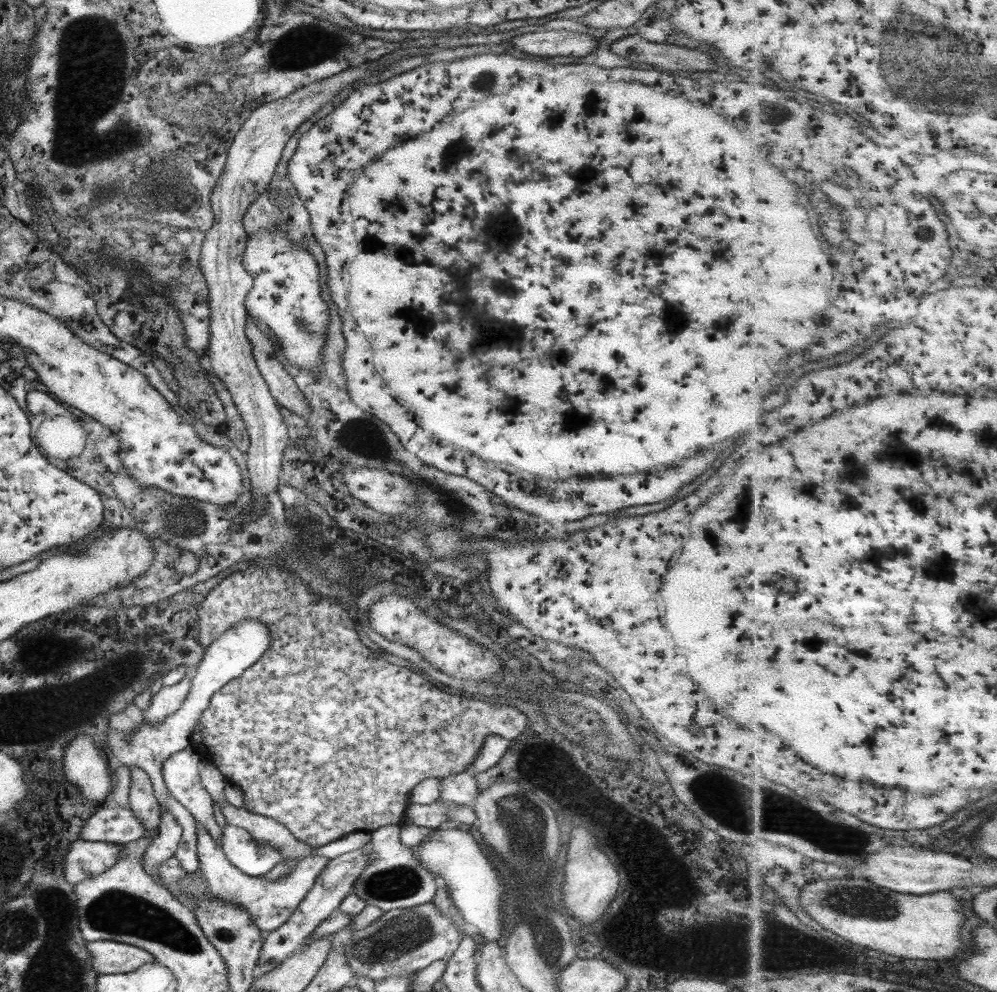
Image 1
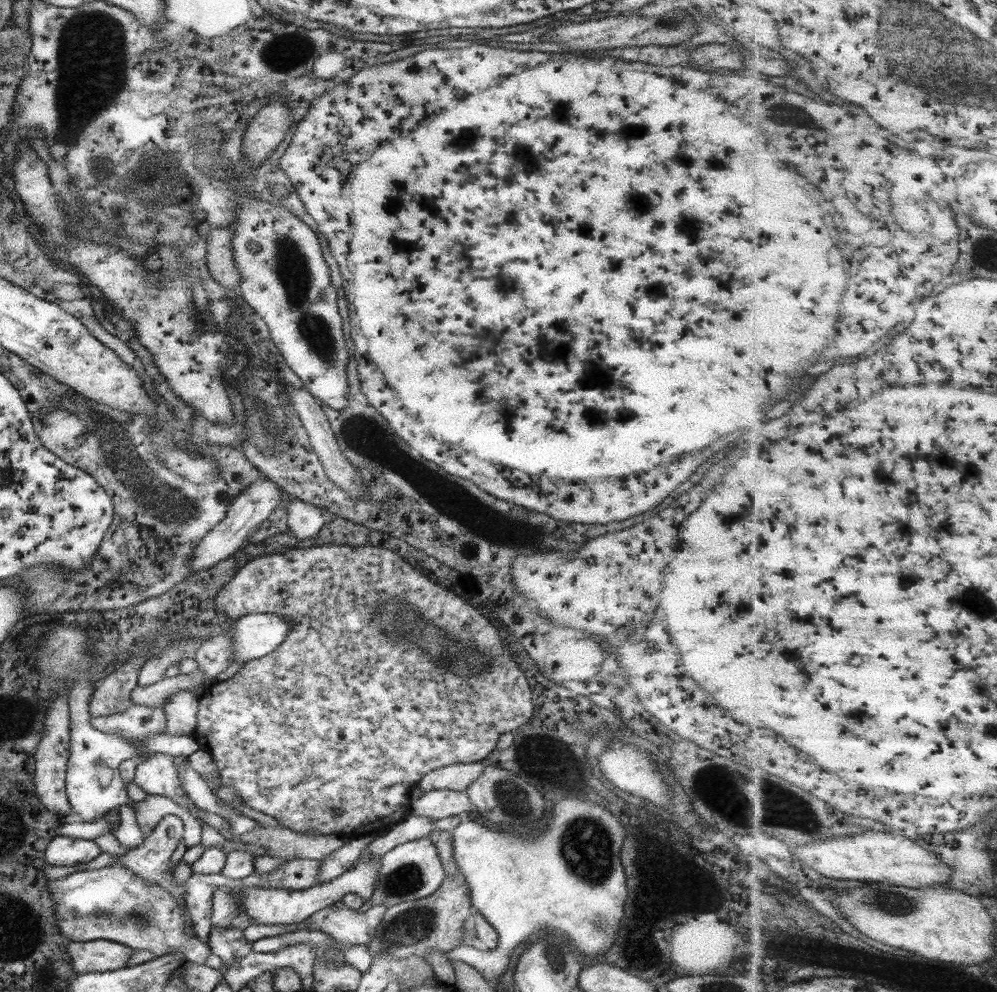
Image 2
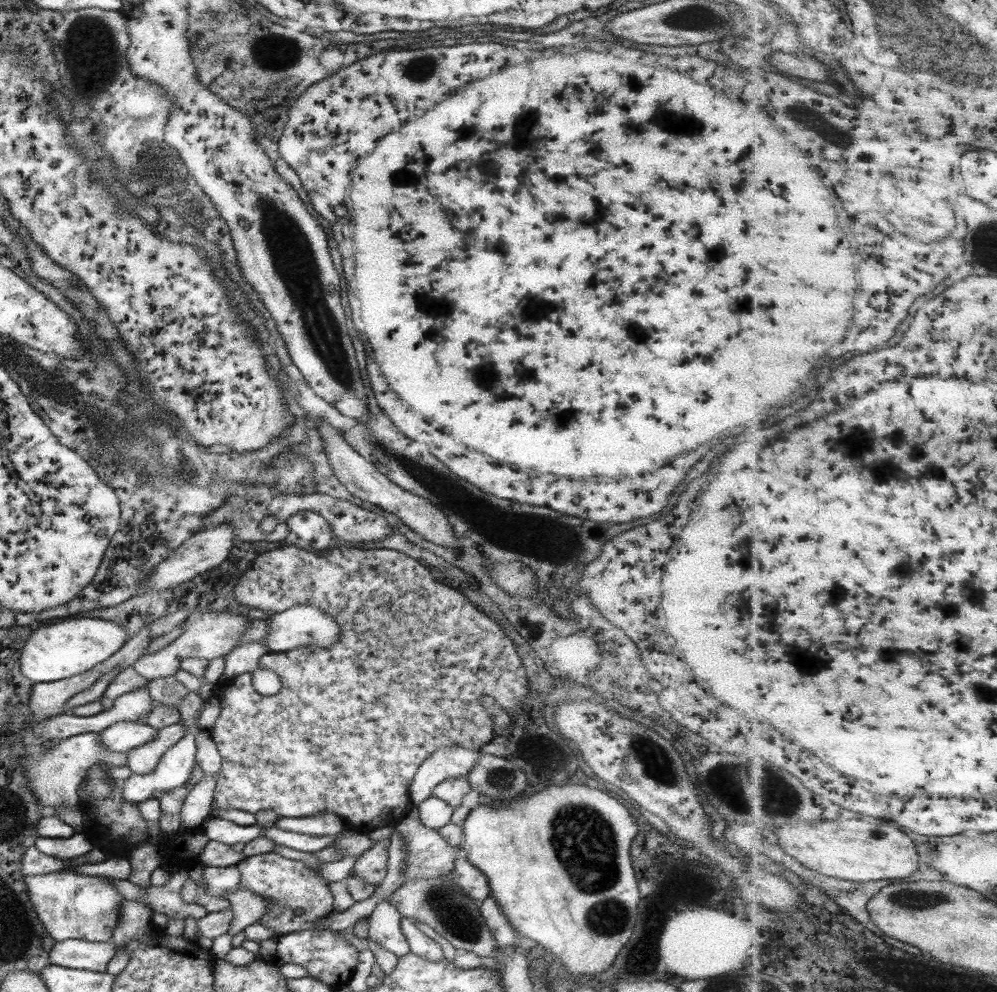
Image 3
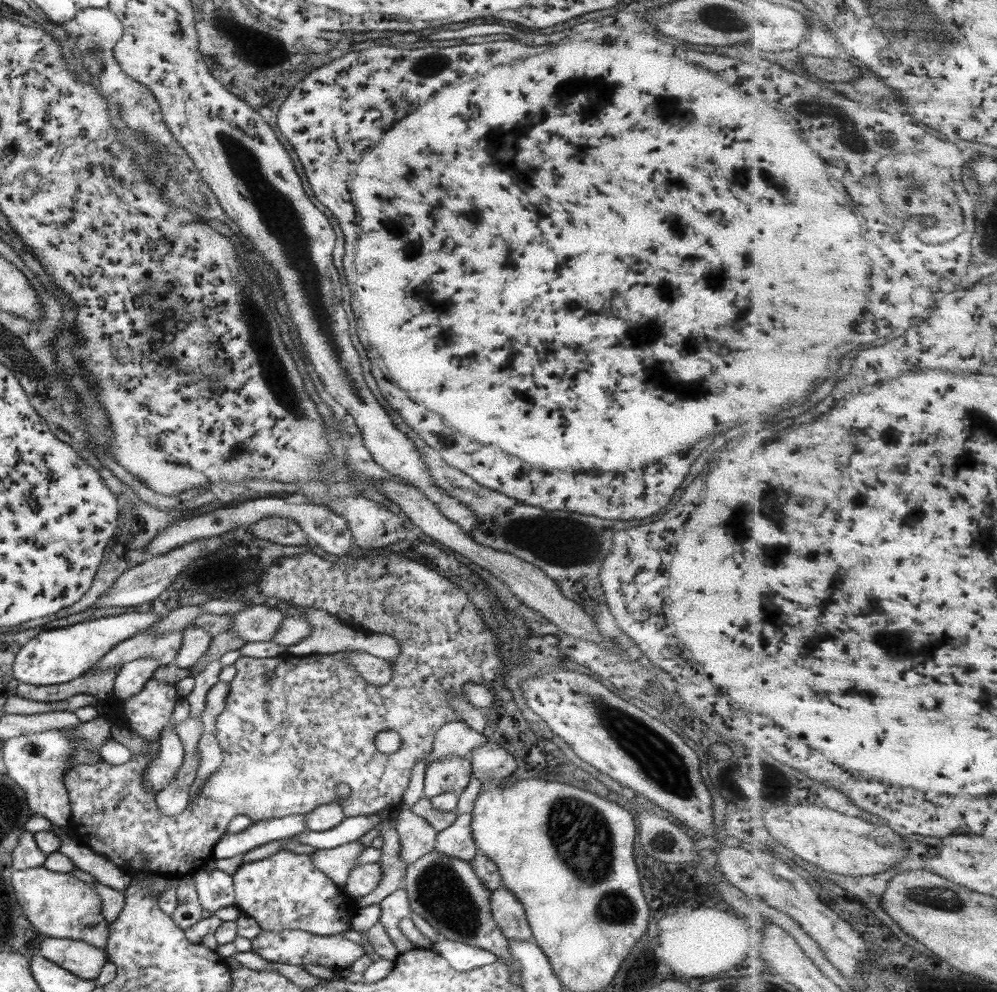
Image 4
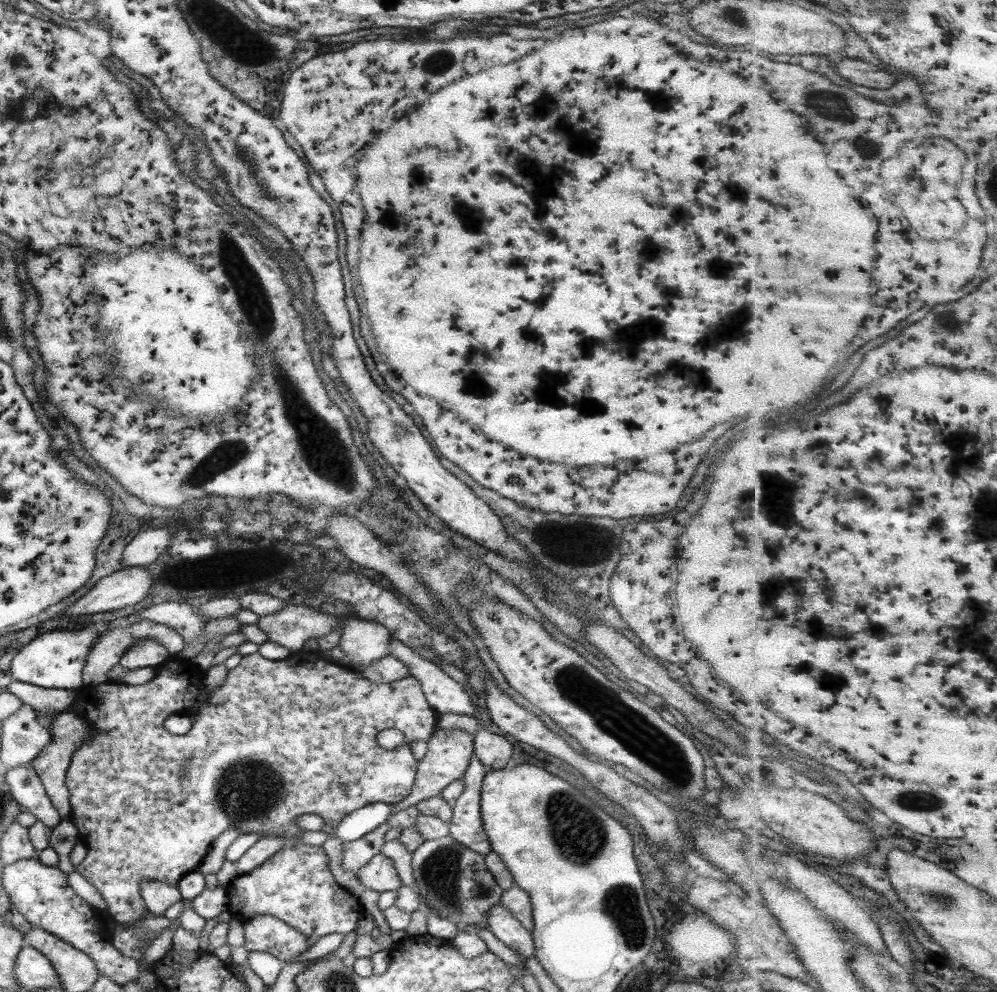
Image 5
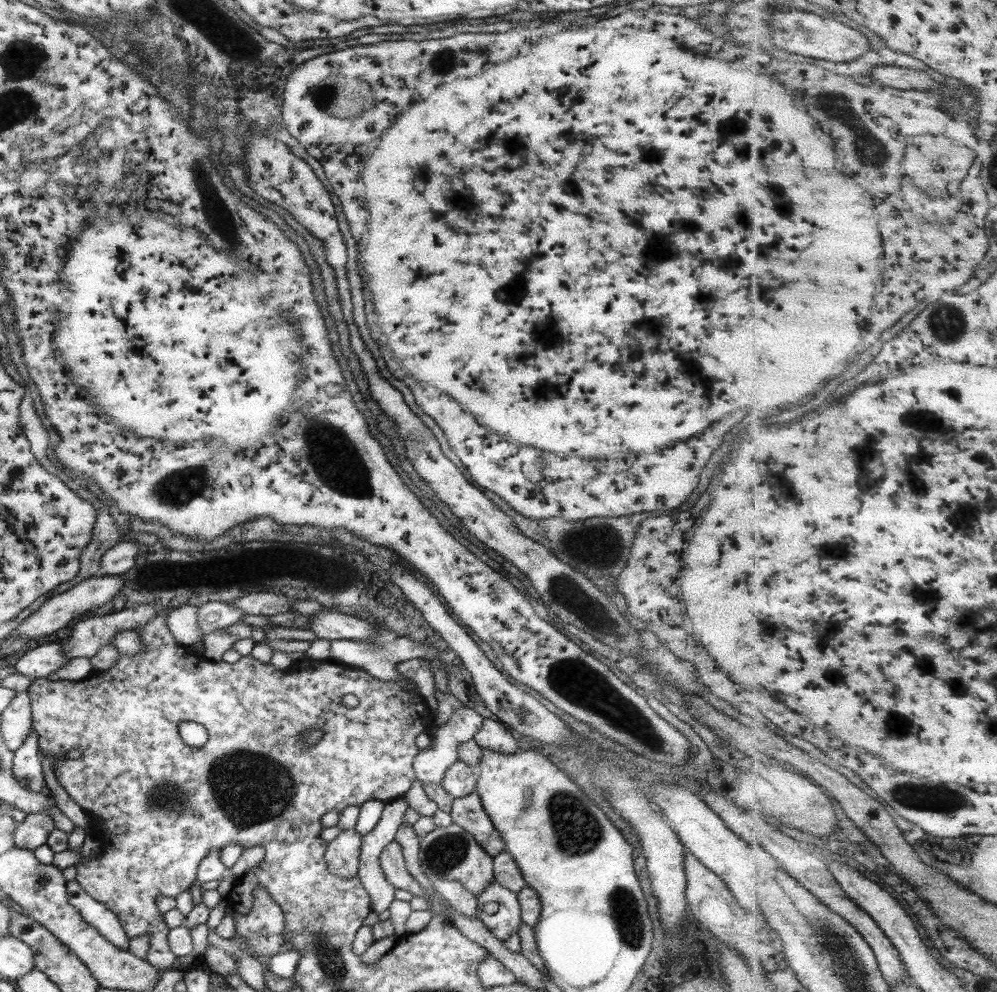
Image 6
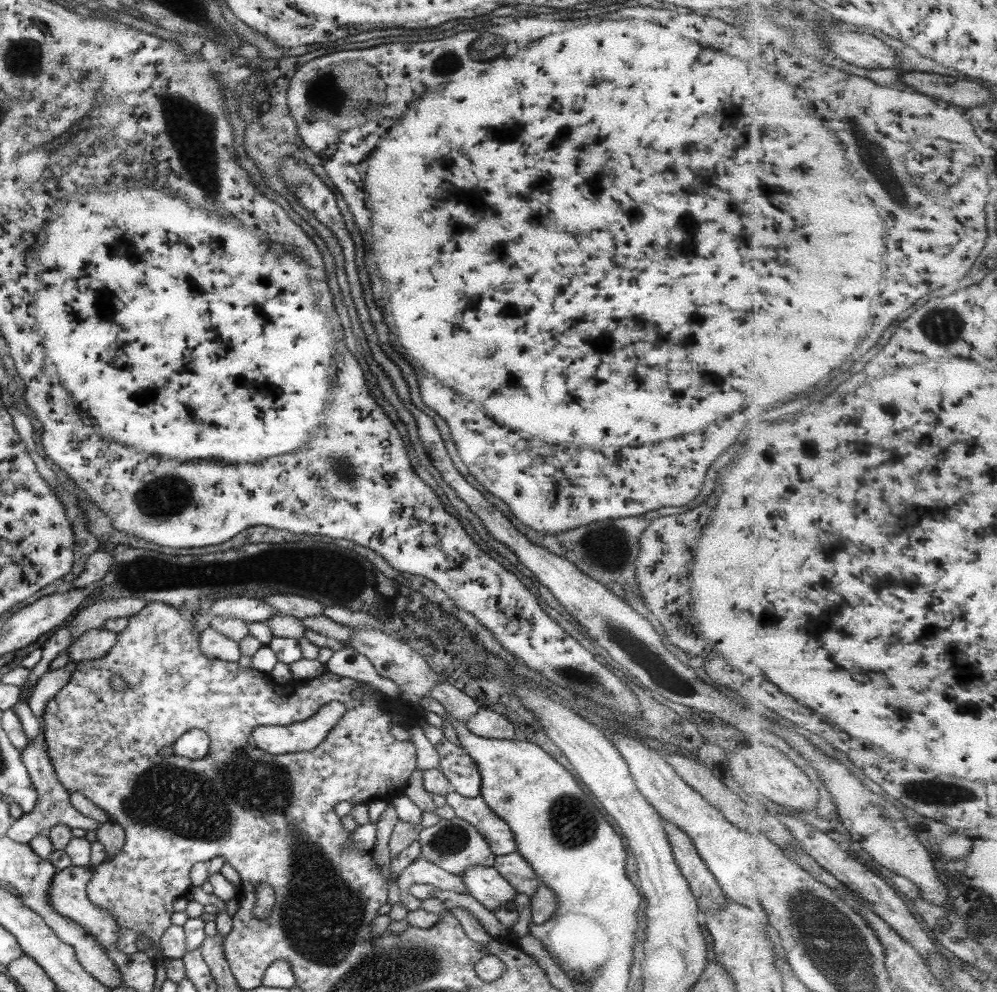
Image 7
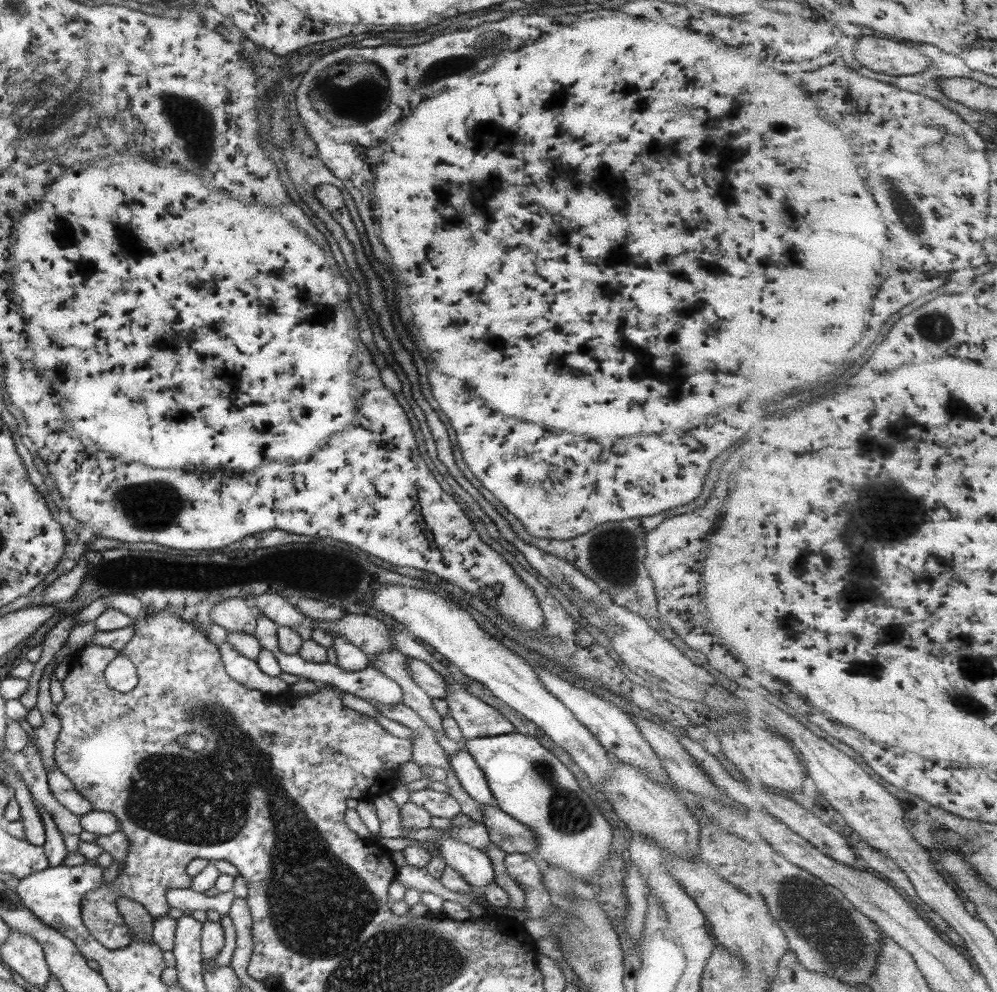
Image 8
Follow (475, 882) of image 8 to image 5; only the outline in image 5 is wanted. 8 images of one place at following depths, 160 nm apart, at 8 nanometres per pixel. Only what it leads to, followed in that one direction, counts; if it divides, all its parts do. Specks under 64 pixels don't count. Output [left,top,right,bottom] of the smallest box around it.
[486,902,536,959]

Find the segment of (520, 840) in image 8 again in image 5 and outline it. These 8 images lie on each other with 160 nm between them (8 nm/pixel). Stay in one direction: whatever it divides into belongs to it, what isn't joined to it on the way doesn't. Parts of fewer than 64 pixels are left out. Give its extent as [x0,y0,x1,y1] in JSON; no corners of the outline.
[447,754,490,856]

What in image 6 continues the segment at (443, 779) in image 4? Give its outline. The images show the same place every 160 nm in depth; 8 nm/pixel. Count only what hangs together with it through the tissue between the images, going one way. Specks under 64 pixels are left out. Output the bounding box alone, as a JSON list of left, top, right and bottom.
[356,705,483,915]

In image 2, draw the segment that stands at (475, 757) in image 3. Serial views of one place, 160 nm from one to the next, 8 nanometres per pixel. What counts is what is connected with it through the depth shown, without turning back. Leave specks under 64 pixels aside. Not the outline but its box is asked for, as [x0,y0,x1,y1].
[417,762,484,792]

